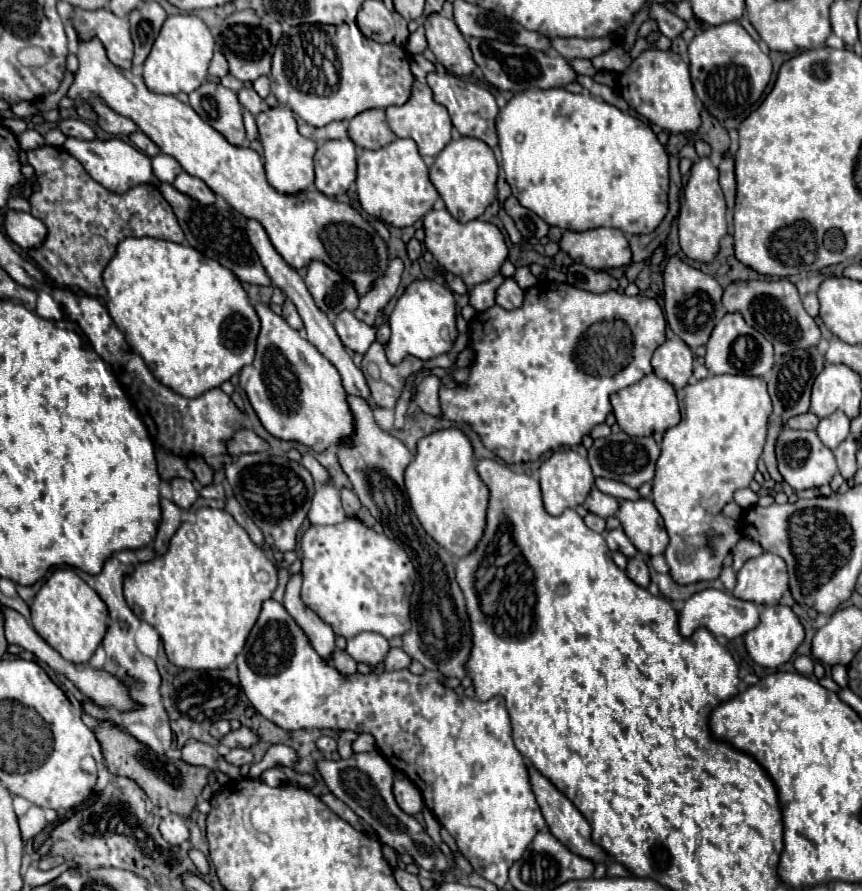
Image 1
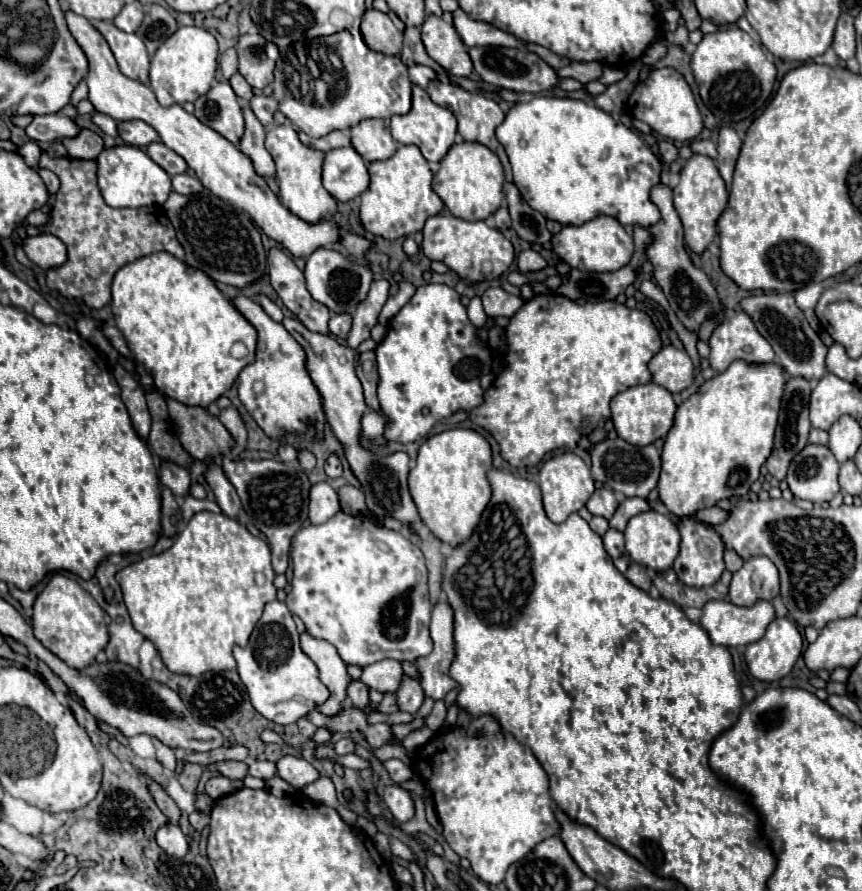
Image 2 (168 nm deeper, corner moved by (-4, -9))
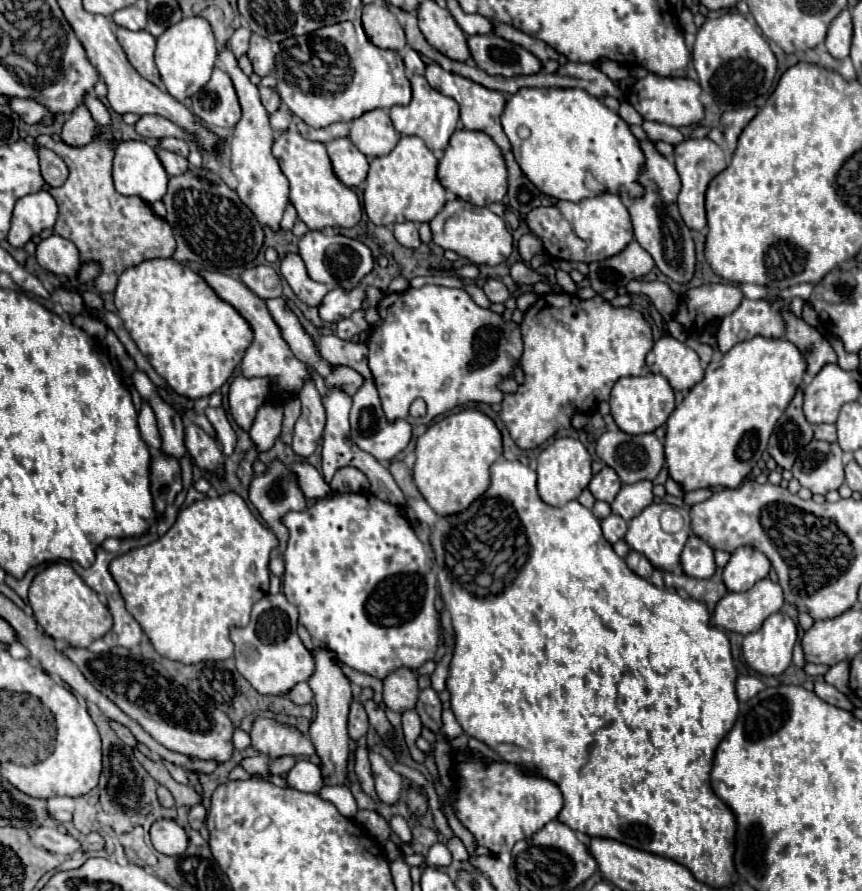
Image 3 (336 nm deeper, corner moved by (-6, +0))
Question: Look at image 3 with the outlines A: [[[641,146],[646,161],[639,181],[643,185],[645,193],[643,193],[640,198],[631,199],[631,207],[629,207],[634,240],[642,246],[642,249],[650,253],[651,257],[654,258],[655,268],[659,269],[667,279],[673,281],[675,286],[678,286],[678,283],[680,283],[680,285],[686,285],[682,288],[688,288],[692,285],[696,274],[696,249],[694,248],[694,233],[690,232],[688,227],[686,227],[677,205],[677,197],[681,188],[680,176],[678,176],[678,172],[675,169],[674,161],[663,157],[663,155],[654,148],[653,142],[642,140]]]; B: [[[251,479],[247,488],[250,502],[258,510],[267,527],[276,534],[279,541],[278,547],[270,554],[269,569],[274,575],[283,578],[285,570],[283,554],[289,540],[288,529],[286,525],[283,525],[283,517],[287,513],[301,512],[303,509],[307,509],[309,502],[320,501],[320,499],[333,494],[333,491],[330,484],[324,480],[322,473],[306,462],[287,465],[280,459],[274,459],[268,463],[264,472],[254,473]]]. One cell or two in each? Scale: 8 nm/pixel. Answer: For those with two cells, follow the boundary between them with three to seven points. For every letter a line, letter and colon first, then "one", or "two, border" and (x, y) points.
A: one
B: two, border (292, 465), (291, 468), (297, 477), (299, 488), (308, 502)

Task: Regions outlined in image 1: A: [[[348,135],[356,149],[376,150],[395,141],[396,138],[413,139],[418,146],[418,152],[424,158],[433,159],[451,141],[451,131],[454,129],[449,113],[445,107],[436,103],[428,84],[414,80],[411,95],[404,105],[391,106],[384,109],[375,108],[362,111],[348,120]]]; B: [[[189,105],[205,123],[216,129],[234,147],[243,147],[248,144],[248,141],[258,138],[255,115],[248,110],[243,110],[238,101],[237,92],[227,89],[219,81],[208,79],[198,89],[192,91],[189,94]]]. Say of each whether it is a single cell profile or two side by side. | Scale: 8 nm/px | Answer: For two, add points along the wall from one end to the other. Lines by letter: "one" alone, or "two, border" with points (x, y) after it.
A: two, border (385, 110), (387, 125), (397, 137)
B: two, border (243, 110), (242, 124), (245, 137), (248, 140)

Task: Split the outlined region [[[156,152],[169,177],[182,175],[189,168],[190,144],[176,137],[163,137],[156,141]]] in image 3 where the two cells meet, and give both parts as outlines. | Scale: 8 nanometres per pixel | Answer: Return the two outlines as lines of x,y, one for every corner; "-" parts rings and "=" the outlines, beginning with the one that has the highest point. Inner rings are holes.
163,137
162,139
156,141
155,145
159,149
172,151
172,153
177,153
185,158
188,158
191,147
186,141
183,141
183,139
177,139
176,137
=
157,147
156,152
159,160
162,161
162,165
164,165
164,169
166,169
166,174
169,175
169,177
182,175
188,170
188,158

